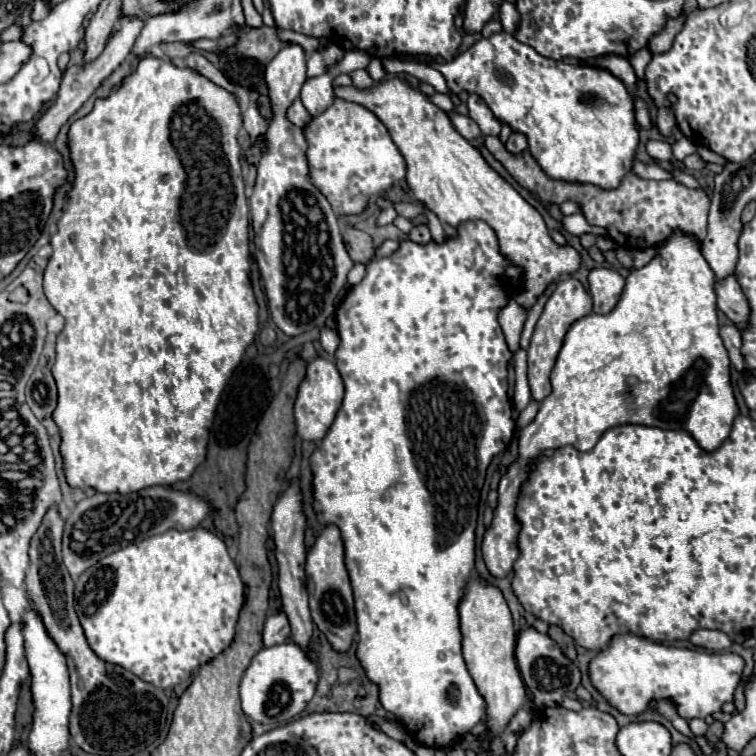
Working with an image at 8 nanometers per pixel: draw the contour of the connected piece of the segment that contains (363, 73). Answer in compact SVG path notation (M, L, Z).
M355 70L355 72L351 72L351 78L353 78L353 86L361 88L361 90L367 90L375 84L373 78L367 74L367 70Z

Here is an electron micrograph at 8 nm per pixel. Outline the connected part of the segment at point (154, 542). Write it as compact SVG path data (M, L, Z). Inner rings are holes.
M193 528L193 530L169 530L161 536L151 536L151 538L145 538L141 540L139 544L131 544L127 548L121 548L109 556L105 556L103 560L99 560L93 568L85 570L79 580L75 582L75 610L77 610L77 616L81 620L81 626L85 630L85 638L91 646L91 650L105 662L109 664L117 664L133 674L137 674L141 680L157 686L157 688L171 688L183 680L187 680L191 676L193 670L197 670L201 664L209 662L209 658L215 658L221 650L225 650L225 646L229 646L229 642L233 640L235 636L235 624L237 624L237 616L239 616L239 610L243 606L243 582L241 582L241 576L235 568L235 562L229 558L227 554L227 548L223 544L221 538L217 538L215 534L207 532L205 528Z

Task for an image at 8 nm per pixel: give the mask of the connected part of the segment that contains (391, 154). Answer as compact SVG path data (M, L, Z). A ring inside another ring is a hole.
M335 98L335 102L325 112L311 118L311 122L303 128L303 134L307 140L305 158L309 166L309 180L327 198L337 216L361 214L367 208L371 196L383 194L397 180L405 178L405 160L397 146L393 144L387 128L371 110L367 110L361 104Z

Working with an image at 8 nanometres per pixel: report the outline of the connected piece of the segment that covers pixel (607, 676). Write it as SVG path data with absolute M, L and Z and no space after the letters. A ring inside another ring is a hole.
M619 634L591 660L591 682L623 714L641 714L649 710L649 700L673 700L681 718L705 718L721 710L721 704L733 702L733 692L741 680L743 658L733 652L709 654L689 648L671 648L633 634Z

